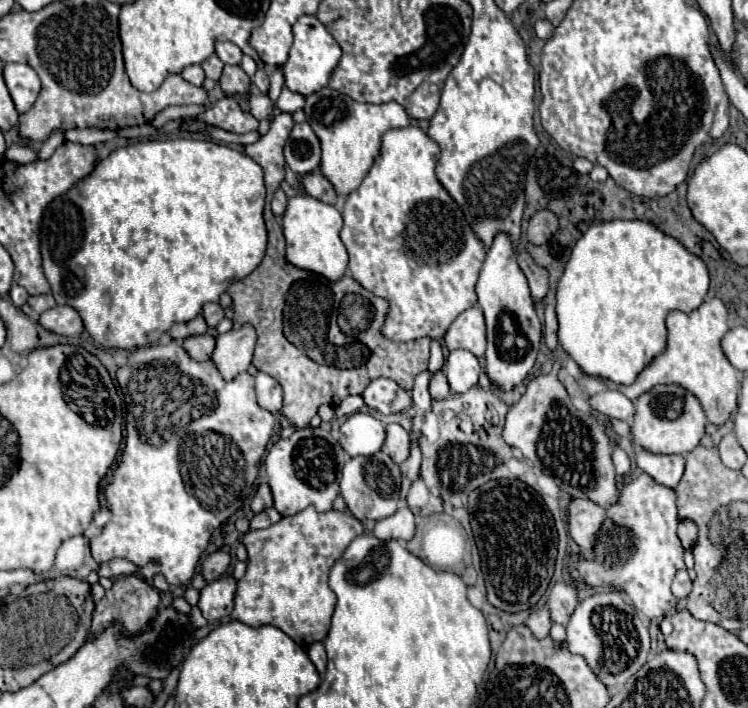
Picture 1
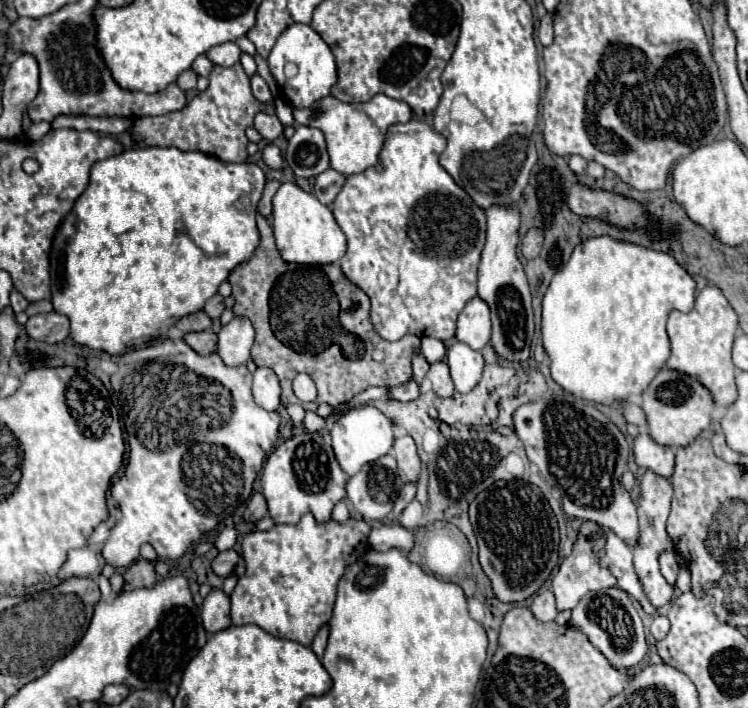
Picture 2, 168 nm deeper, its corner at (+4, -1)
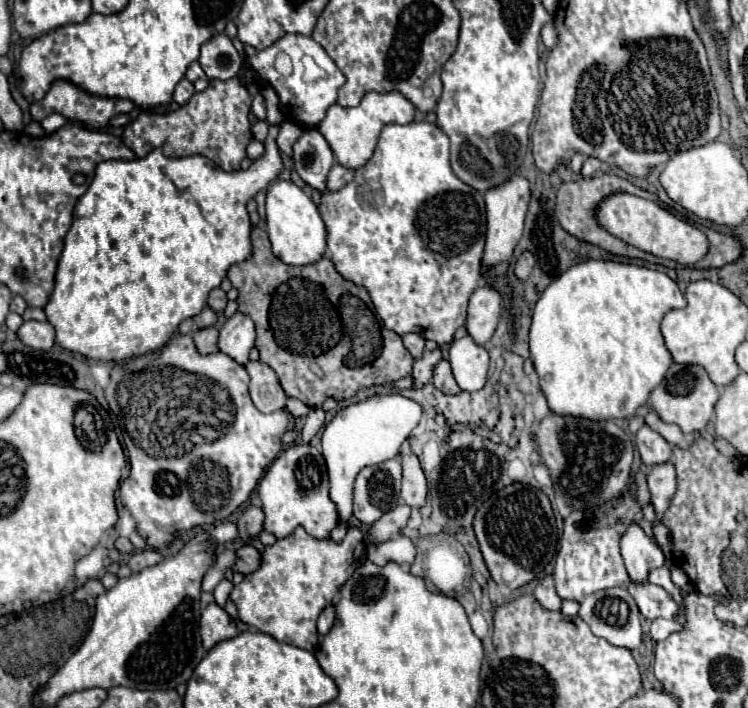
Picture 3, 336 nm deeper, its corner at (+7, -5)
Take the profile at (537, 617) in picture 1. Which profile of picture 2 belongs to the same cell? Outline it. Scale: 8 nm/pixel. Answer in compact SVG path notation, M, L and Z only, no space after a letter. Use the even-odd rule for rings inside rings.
M539 590L531 602L531 612L541 622L551 622L559 614L555 608L555 598L551 590Z

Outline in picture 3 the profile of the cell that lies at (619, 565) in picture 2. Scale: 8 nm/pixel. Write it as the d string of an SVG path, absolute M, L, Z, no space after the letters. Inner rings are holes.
M630 580L626 590L636 600L638 610L644 618L656 620L656 618L676 618L678 616L680 606L660 586L654 586L650 582L638 584Z

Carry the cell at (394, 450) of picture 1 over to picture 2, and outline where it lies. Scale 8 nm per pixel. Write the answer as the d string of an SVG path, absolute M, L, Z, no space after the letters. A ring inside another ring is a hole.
M399 436L393 444L393 456L399 464L399 476L403 482L417 482L421 474L421 460L411 436Z

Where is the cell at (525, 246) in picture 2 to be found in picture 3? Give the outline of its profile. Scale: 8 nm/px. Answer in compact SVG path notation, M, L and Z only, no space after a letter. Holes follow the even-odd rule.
M524 250L524 252L518 256L518 260L516 260L516 268L514 268L516 276L518 276L520 280L526 280L526 278L530 276L530 272L532 272L534 262L536 262L534 254L532 254L532 252L528 252L528 250Z

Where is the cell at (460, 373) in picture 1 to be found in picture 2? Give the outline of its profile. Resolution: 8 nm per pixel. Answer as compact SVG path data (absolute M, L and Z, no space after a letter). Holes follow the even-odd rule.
M455 340L447 350L447 364L451 368L451 378L457 392L473 390L483 374L483 356L481 352L469 348L465 342Z

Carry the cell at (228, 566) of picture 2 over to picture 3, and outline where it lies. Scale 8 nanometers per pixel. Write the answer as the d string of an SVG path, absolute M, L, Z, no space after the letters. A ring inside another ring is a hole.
M242 546L240 550L236 550L236 560L232 570L240 574L250 574L258 568L258 560L260 560L260 552L254 546Z

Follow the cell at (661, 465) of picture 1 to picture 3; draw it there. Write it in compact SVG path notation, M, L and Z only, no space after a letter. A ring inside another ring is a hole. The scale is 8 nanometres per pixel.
M642 426L638 430L638 434L636 434L636 446L638 446L642 462L646 466L656 466L656 464L670 462L672 450L670 450L668 442L658 432L650 430L648 426Z

